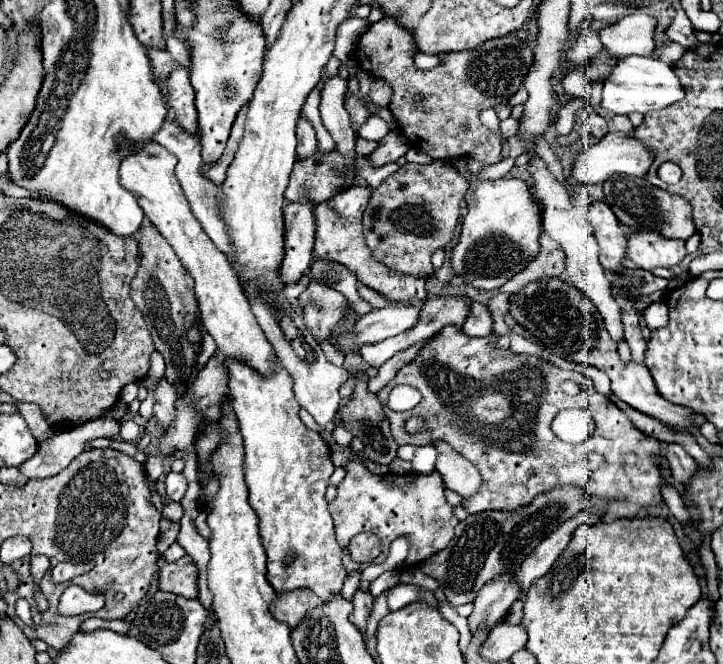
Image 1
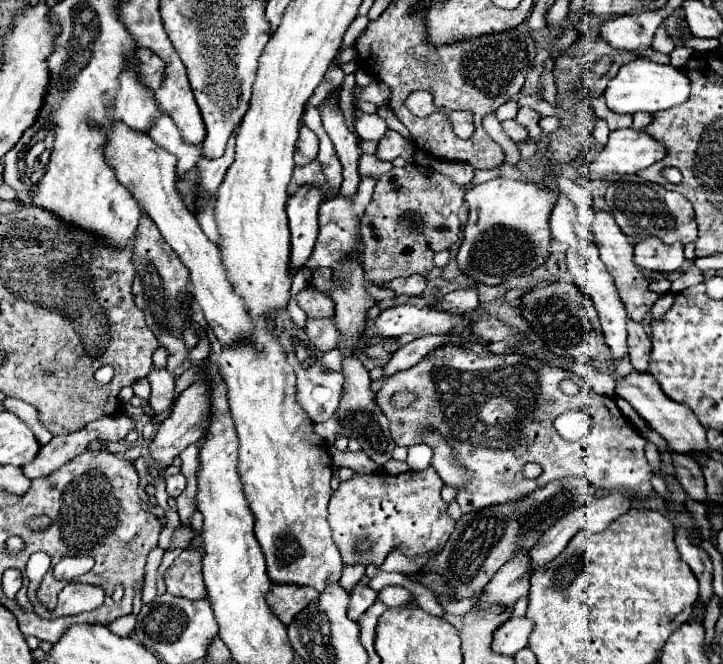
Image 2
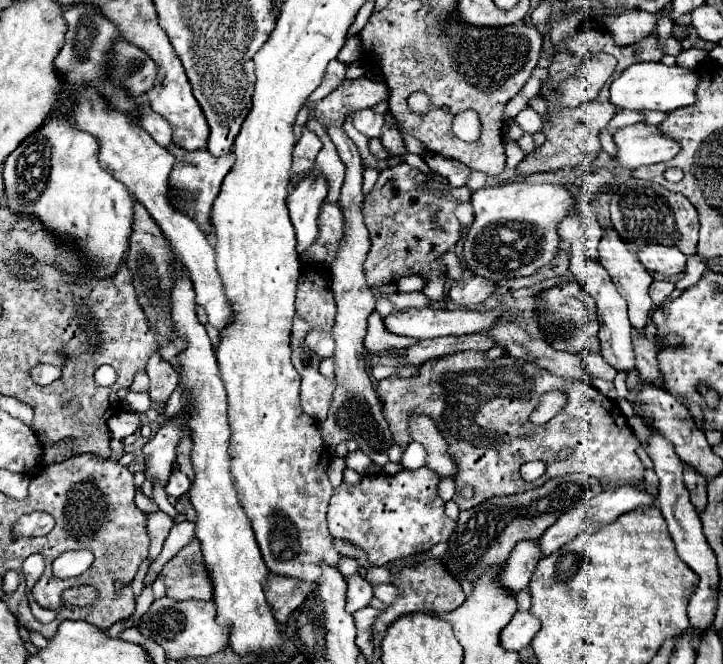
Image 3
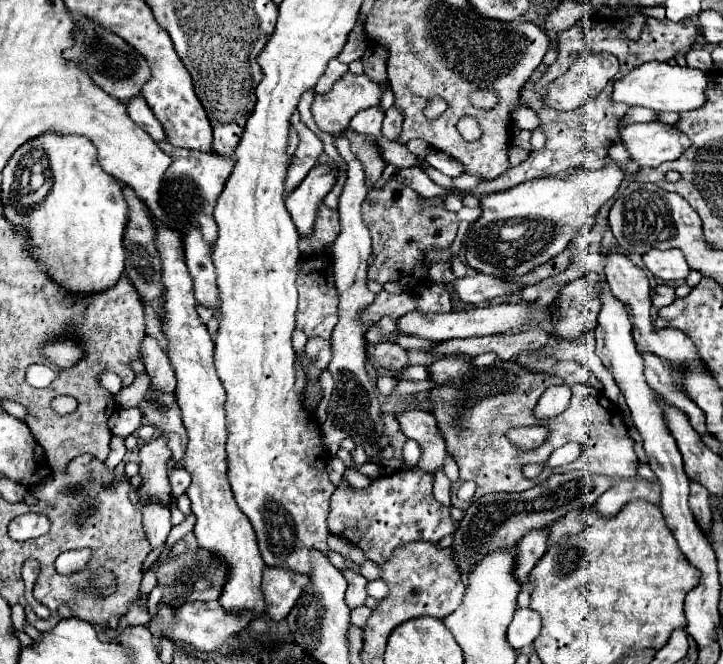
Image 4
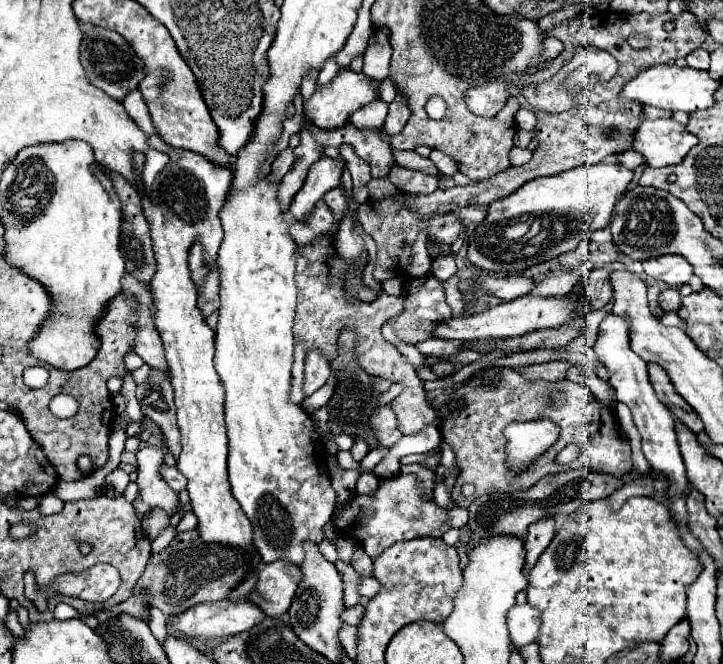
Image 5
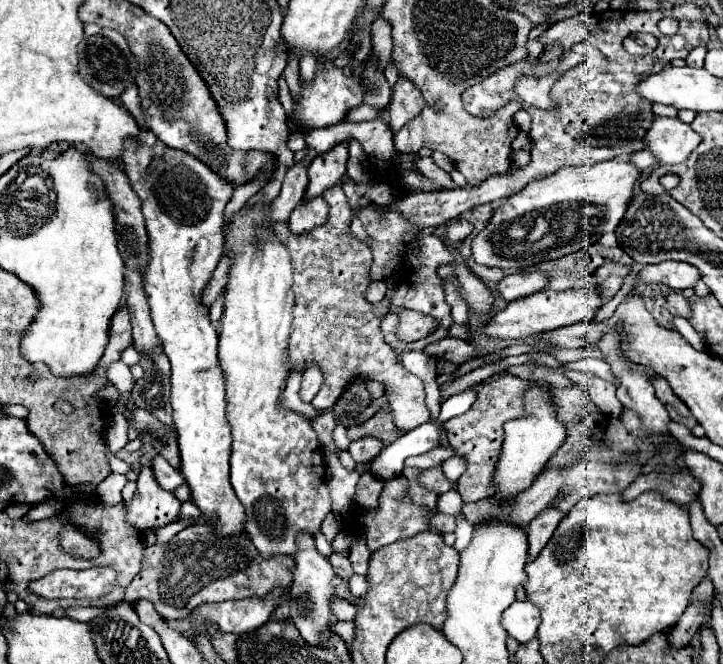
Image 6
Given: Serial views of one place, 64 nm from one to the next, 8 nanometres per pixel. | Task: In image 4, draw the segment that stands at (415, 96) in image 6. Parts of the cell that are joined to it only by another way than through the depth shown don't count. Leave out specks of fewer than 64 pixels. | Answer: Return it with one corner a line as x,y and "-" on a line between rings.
396,106
388,108
382,124
382,136
386,136
388,140
396,140
402,132
402,122
404,122
404,114

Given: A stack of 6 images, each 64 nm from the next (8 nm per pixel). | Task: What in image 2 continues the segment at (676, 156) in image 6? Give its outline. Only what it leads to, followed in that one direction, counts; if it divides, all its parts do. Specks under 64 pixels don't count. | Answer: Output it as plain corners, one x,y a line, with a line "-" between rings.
624,128
610,132
606,148
598,154
596,162
586,168
580,168
584,176
608,176
608,174
636,174
642,168
648,168
654,162
660,162
666,156
666,148
648,136
644,130

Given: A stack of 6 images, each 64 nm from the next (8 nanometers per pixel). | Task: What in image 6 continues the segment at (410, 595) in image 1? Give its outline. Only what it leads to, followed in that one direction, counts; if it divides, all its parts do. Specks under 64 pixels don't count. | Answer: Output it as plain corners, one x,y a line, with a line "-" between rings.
354,574
350,580
348,580
348,586
350,586
350,592
352,592
352,596
364,596
366,594
366,590
368,590
368,582
364,580
364,576
358,576
358,574

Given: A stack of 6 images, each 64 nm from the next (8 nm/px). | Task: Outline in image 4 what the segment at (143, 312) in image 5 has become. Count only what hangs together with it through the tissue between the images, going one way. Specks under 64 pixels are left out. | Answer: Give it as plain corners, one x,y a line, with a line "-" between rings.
146,336
144,344
140,346
140,352
142,352
142,360
146,364
146,370
150,374
152,388
164,390
164,392
174,392
176,378
174,378
174,370
168,362
164,348
152,336

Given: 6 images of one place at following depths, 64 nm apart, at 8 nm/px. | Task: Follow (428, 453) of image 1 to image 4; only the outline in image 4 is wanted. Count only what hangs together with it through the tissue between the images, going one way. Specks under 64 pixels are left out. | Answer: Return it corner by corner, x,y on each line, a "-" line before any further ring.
406,440
406,442
404,442
404,448
402,448
402,454
404,454
404,462
406,462
406,464
418,466
422,448
420,448
420,444
416,444
414,440

